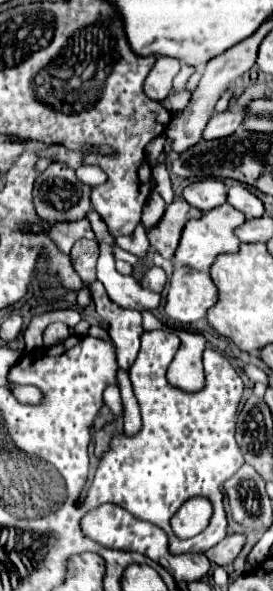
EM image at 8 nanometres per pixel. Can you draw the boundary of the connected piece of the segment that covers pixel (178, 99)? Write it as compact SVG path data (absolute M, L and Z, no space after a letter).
M184 90L184 92L178 92L178 94L170 94L166 100L162 100L162 104L170 110L170 112L176 112L176 110L184 110L186 104L190 100L190 92Z

